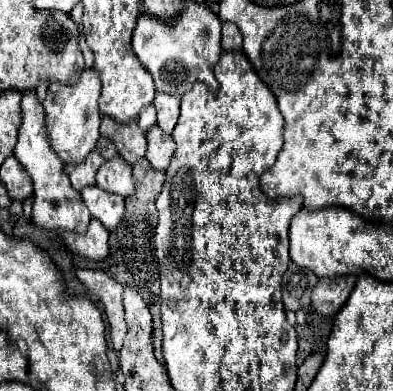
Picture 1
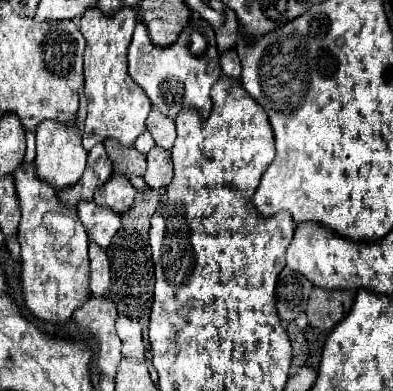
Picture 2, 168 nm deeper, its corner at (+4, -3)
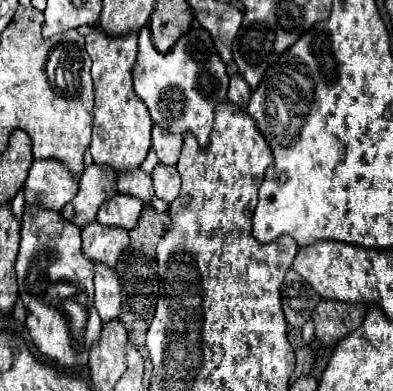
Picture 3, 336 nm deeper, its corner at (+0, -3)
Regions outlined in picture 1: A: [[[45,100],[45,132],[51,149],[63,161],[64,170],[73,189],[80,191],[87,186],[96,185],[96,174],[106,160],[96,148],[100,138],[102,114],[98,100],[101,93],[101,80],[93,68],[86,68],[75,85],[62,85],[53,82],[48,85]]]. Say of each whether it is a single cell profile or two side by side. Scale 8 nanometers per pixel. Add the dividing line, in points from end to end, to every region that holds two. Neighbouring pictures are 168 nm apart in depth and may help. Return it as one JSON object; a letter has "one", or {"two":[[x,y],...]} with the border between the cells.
{"A":{"two":[[96,148],[82,162],[78,164],[64,164]]}}

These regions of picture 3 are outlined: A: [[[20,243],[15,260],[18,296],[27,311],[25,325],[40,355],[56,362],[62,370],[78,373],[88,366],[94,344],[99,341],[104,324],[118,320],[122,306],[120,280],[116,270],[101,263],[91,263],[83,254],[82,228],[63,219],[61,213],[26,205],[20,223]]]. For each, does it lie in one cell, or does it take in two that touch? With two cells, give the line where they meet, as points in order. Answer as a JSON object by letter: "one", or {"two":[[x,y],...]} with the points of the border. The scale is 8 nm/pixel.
{"A":{"two":[[94,263],[94,308],[103,324]]}}

